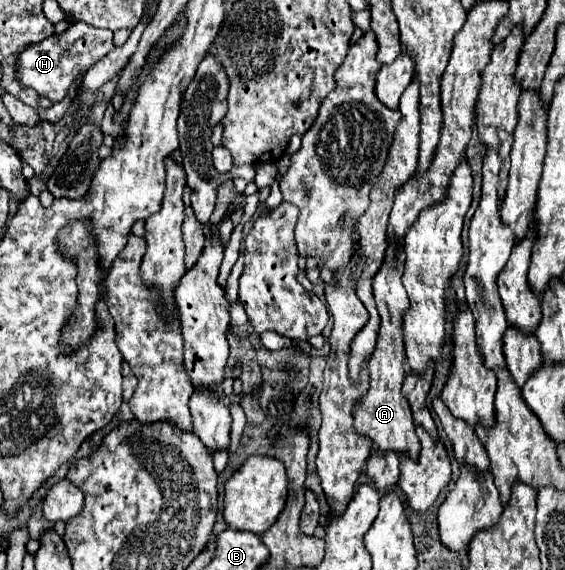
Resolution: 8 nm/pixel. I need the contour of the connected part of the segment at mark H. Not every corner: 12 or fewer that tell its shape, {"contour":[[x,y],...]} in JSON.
{"contour":[[74,22],[28,44],[16,80],[60,102],[112,50],[112,30]]}

